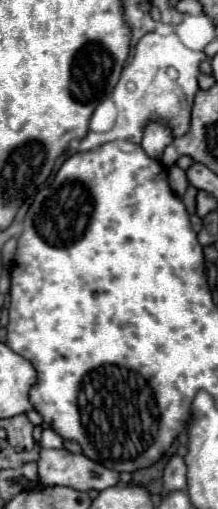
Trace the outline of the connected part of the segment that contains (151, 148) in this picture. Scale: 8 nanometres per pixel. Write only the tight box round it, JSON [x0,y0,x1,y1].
[142,123,172,159]

